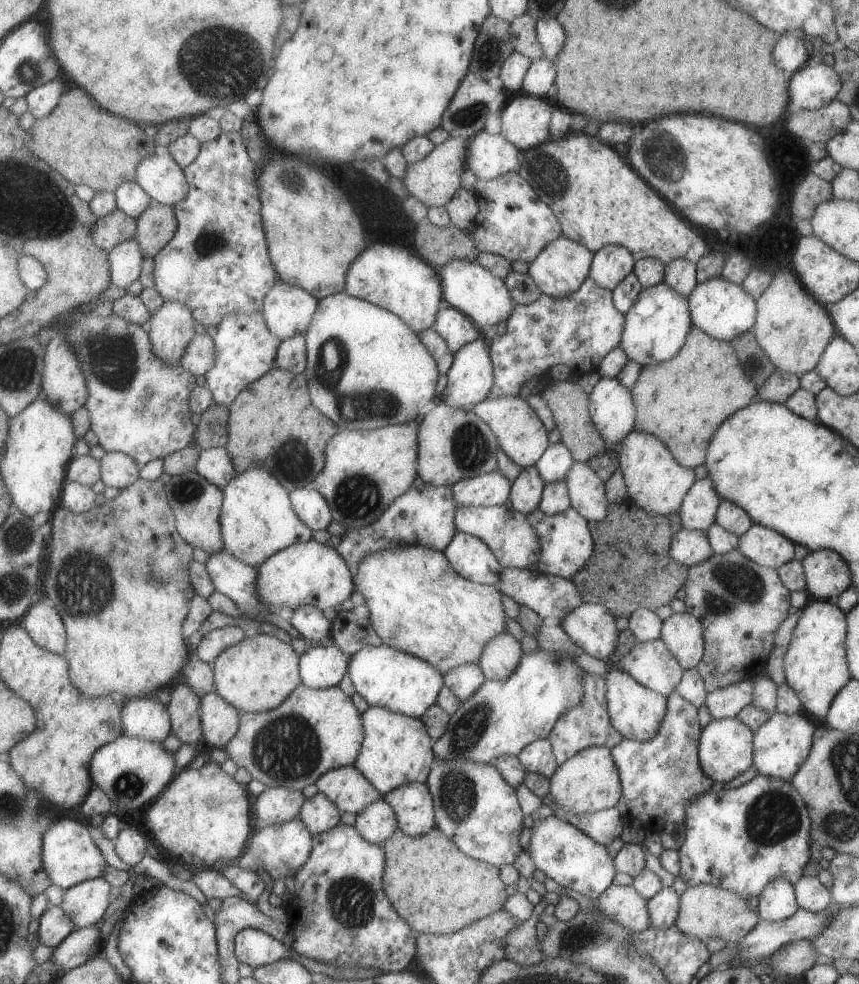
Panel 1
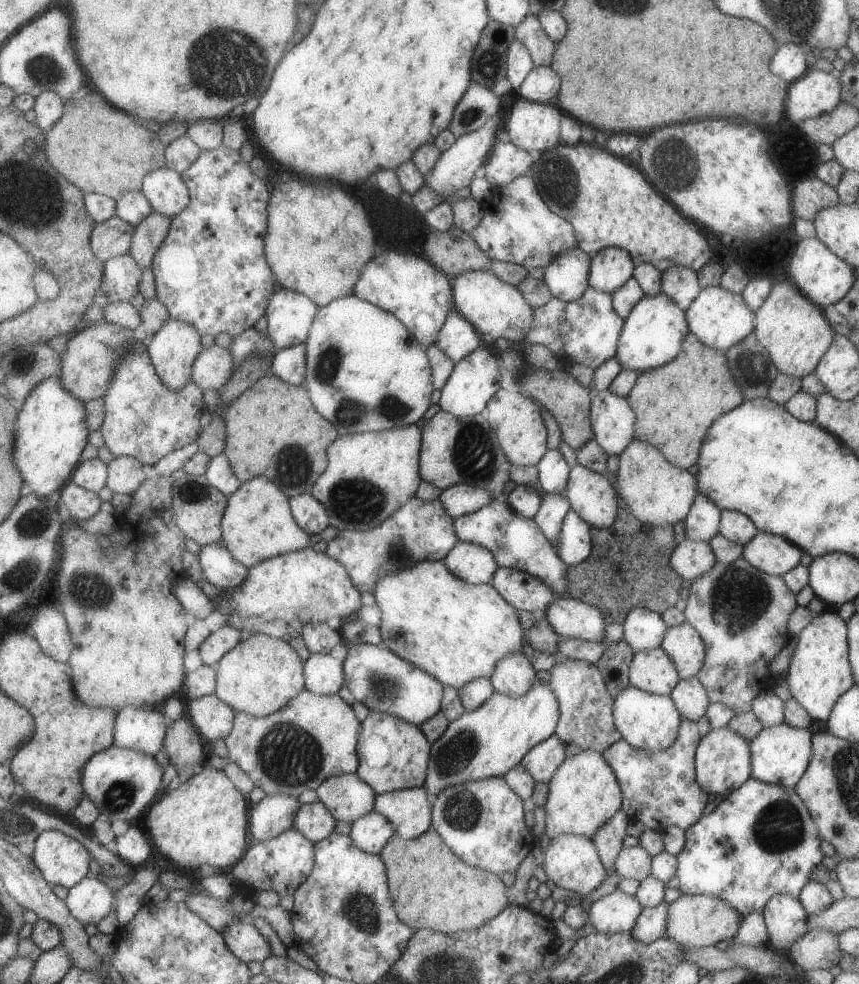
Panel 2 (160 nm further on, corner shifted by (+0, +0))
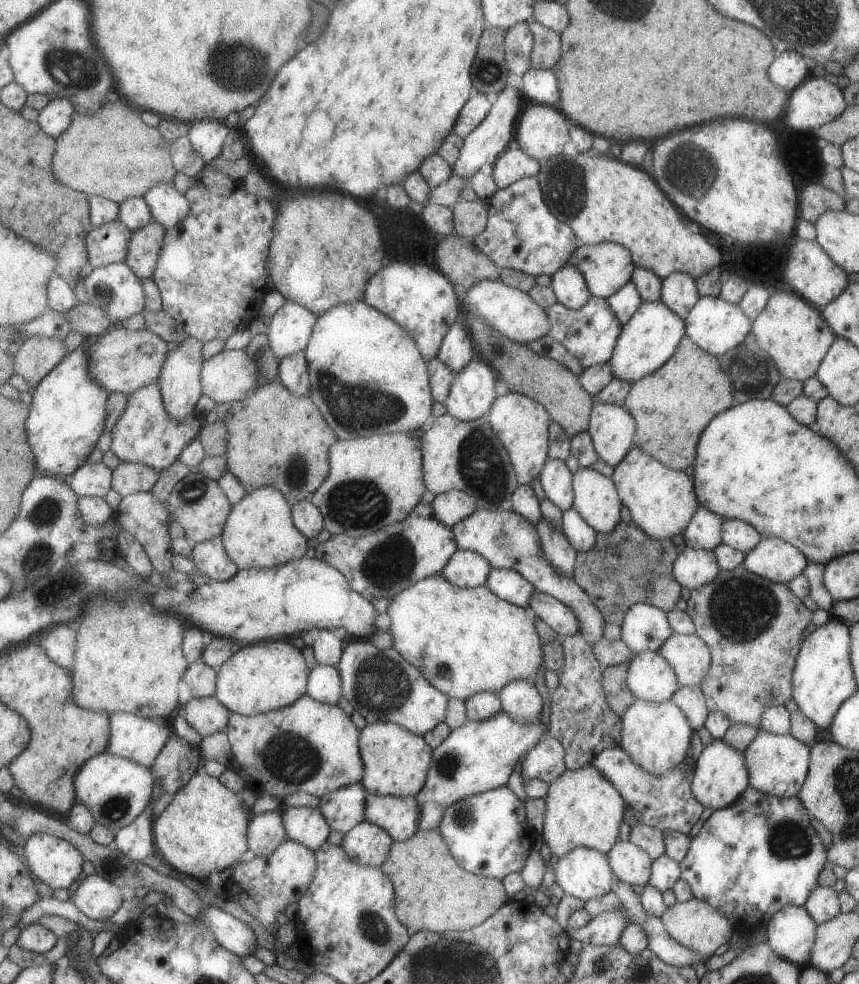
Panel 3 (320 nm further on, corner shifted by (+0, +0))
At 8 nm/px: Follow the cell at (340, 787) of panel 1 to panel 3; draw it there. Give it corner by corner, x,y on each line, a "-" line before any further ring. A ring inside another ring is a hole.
362,782
355,783
323,796
319,807
329,826
346,835
366,820
368,794

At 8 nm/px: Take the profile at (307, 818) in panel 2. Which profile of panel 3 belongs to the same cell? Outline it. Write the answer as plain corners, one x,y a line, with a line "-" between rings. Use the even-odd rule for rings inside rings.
283,806
282,817
289,839
300,842
317,852
331,836
329,826
320,807

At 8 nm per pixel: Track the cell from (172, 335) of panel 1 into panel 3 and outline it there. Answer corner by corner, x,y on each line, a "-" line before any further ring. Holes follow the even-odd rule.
187,337
182,345
177,345
167,357
158,383
164,396
168,413
177,421
184,421
197,412
196,406
204,393
202,370
204,369
203,344
198,338

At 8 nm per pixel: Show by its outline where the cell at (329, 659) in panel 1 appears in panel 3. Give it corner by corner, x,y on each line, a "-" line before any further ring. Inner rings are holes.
318,664
310,672
308,694
319,702
336,705
345,697
342,684
338,667

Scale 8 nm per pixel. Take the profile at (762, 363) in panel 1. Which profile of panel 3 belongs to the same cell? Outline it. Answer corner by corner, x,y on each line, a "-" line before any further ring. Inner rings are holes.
749,332
743,342
717,357
720,369
728,376
730,388
741,398
771,399
773,387
781,378
772,358

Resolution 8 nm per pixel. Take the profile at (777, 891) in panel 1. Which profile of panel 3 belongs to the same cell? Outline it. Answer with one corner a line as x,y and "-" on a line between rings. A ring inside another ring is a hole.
786,906
773,913
766,924
767,944
786,961
807,966
817,925
803,907

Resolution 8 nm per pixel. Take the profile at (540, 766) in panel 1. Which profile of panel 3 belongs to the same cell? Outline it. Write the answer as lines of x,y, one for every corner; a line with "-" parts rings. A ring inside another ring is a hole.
545,736
527,753
521,764
520,775
525,783
539,779
549,784
565,769
561,743
554,736

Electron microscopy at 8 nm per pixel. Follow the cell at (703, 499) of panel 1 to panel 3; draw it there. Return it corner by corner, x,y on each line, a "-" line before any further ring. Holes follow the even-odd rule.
699,506
682,532
686,548
712,552
721,543
720,526
723,521
723,517

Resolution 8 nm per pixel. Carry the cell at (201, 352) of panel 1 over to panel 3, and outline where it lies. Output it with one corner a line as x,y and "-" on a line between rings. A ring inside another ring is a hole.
225,348
204,361
204,393
221,403
244,401
262,385
260,364
247,349

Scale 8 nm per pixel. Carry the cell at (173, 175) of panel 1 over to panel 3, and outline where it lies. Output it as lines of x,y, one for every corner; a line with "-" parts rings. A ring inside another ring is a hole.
156,184
145,196
152,208
154,220
168,231
179,226
192,211
192,204
173,184

